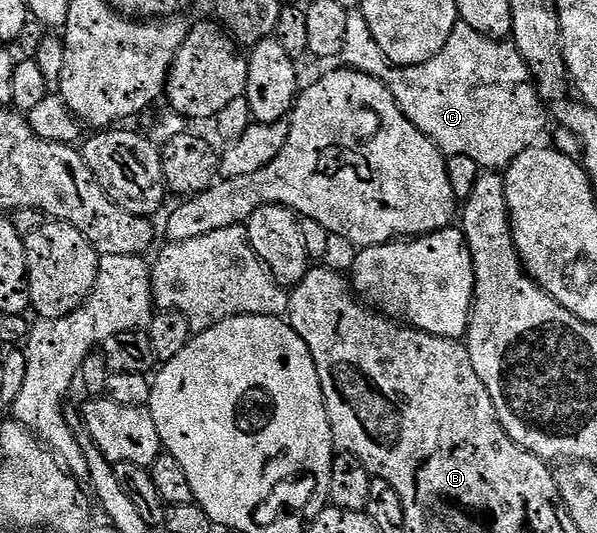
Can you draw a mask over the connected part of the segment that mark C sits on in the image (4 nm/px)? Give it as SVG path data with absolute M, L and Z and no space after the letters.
M350 17L347 18L342 37L340 59L346 62L343 64L347 68L363 71L373 79L379 79L392 93L406 120L417 131L424 133L424 137L431 139L443 156L459 155L468 157L482 169L502 169L531 146L534 135L540 131L538 122L542 119L542 111L544 115L544 107L538 104L538 97L530 85L529 72L513 42L501 43L500 40L476 33L476 29L459 21L451 29L444 47L430 59L410 67L397 67L391 66L389 60L380 53L366 22L360 17Z

